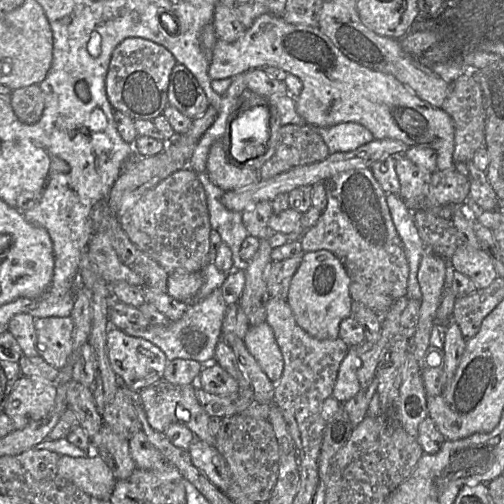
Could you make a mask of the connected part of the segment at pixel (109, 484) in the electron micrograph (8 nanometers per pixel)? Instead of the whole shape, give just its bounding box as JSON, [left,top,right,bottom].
[58,452,117,501]

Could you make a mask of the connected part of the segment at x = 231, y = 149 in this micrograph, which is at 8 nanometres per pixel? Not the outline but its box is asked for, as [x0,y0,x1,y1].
[227,96,271,163]

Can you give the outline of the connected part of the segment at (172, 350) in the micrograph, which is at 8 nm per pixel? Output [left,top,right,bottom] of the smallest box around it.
[124,290,228,365]

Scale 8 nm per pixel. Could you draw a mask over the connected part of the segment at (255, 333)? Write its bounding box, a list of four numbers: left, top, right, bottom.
[244,321,284,384]

